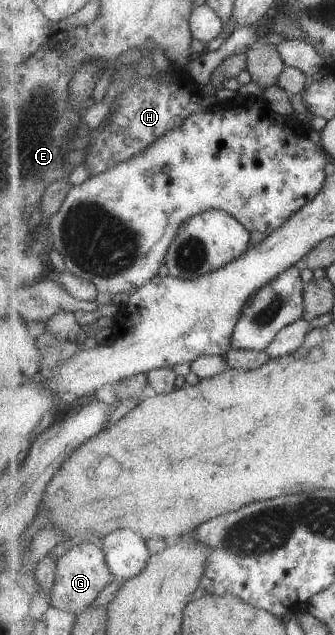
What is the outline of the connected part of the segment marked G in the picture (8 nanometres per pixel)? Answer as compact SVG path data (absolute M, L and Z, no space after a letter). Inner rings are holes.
M76 541L75 547L58 559L56 585L52 592L53 601L48 605L79 615L95 603L99 595L117 579L118 576L112 571L99 541Z

